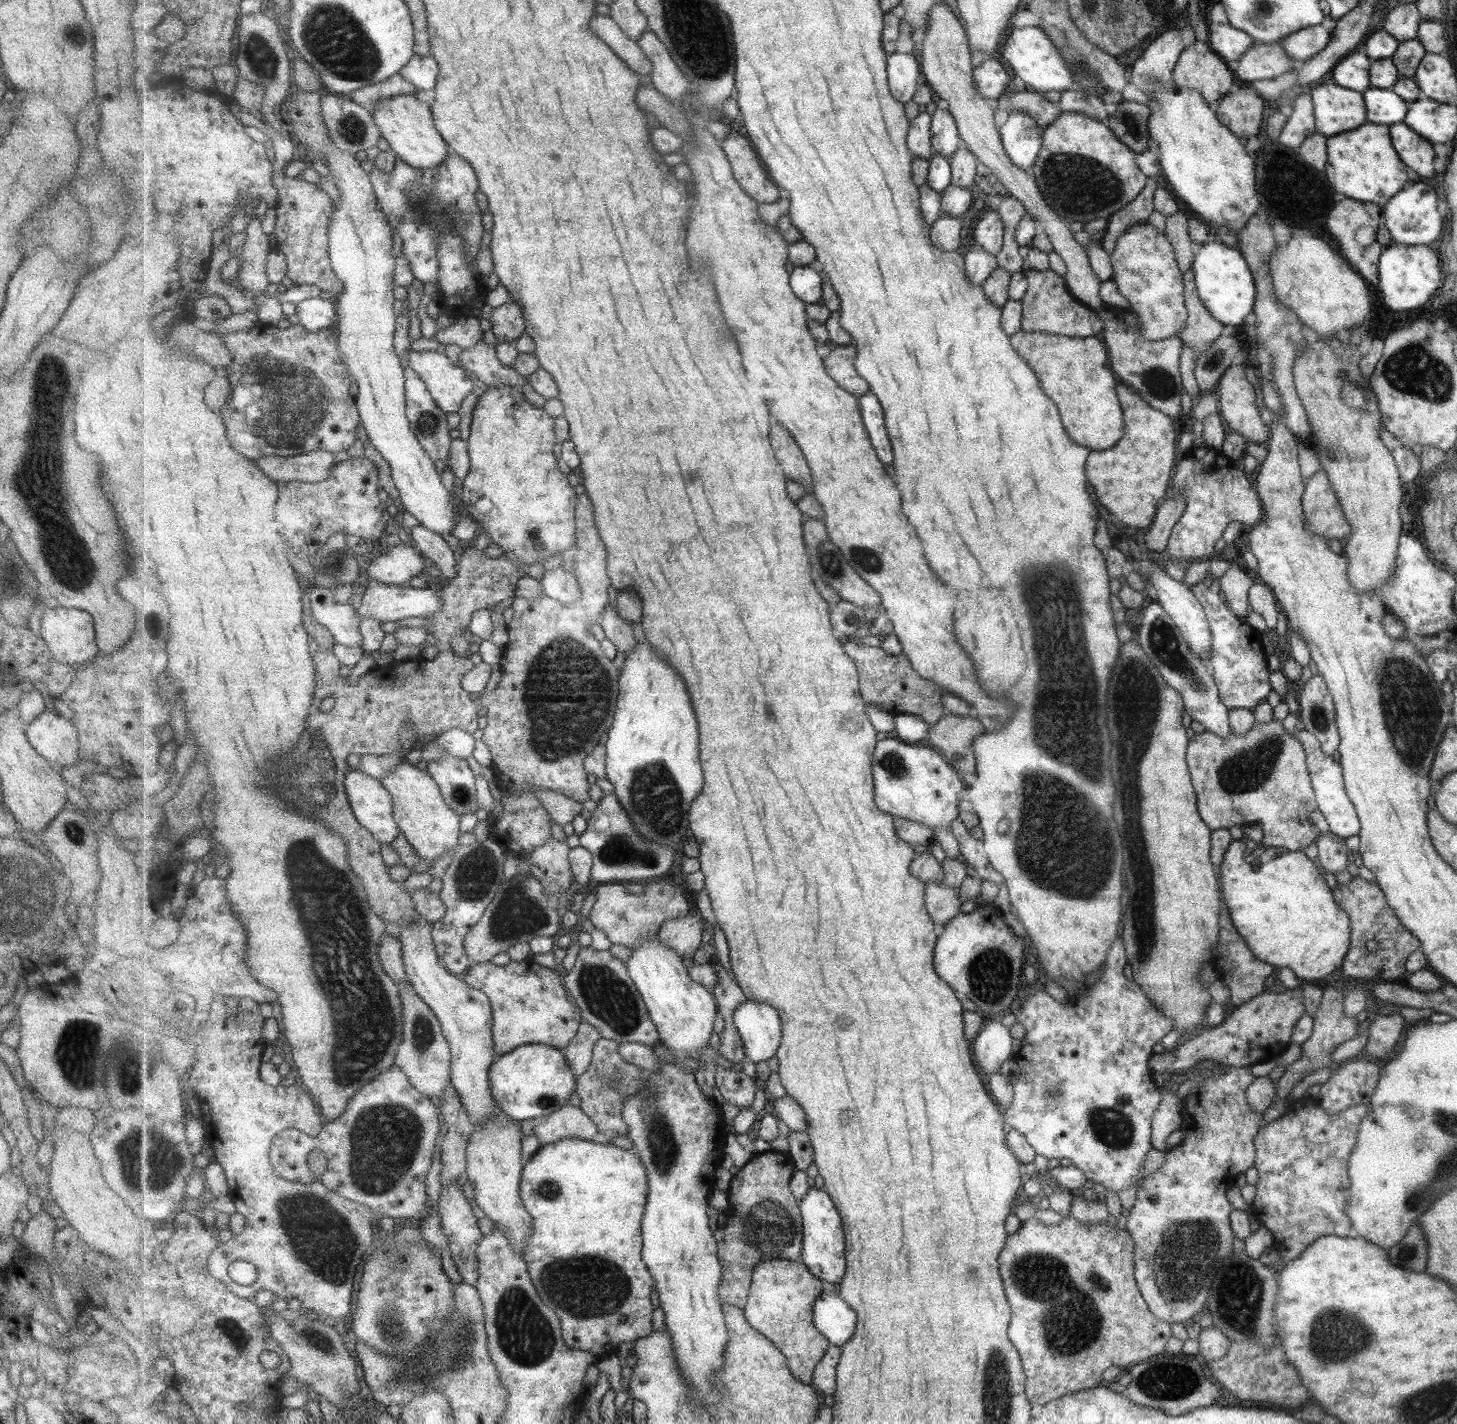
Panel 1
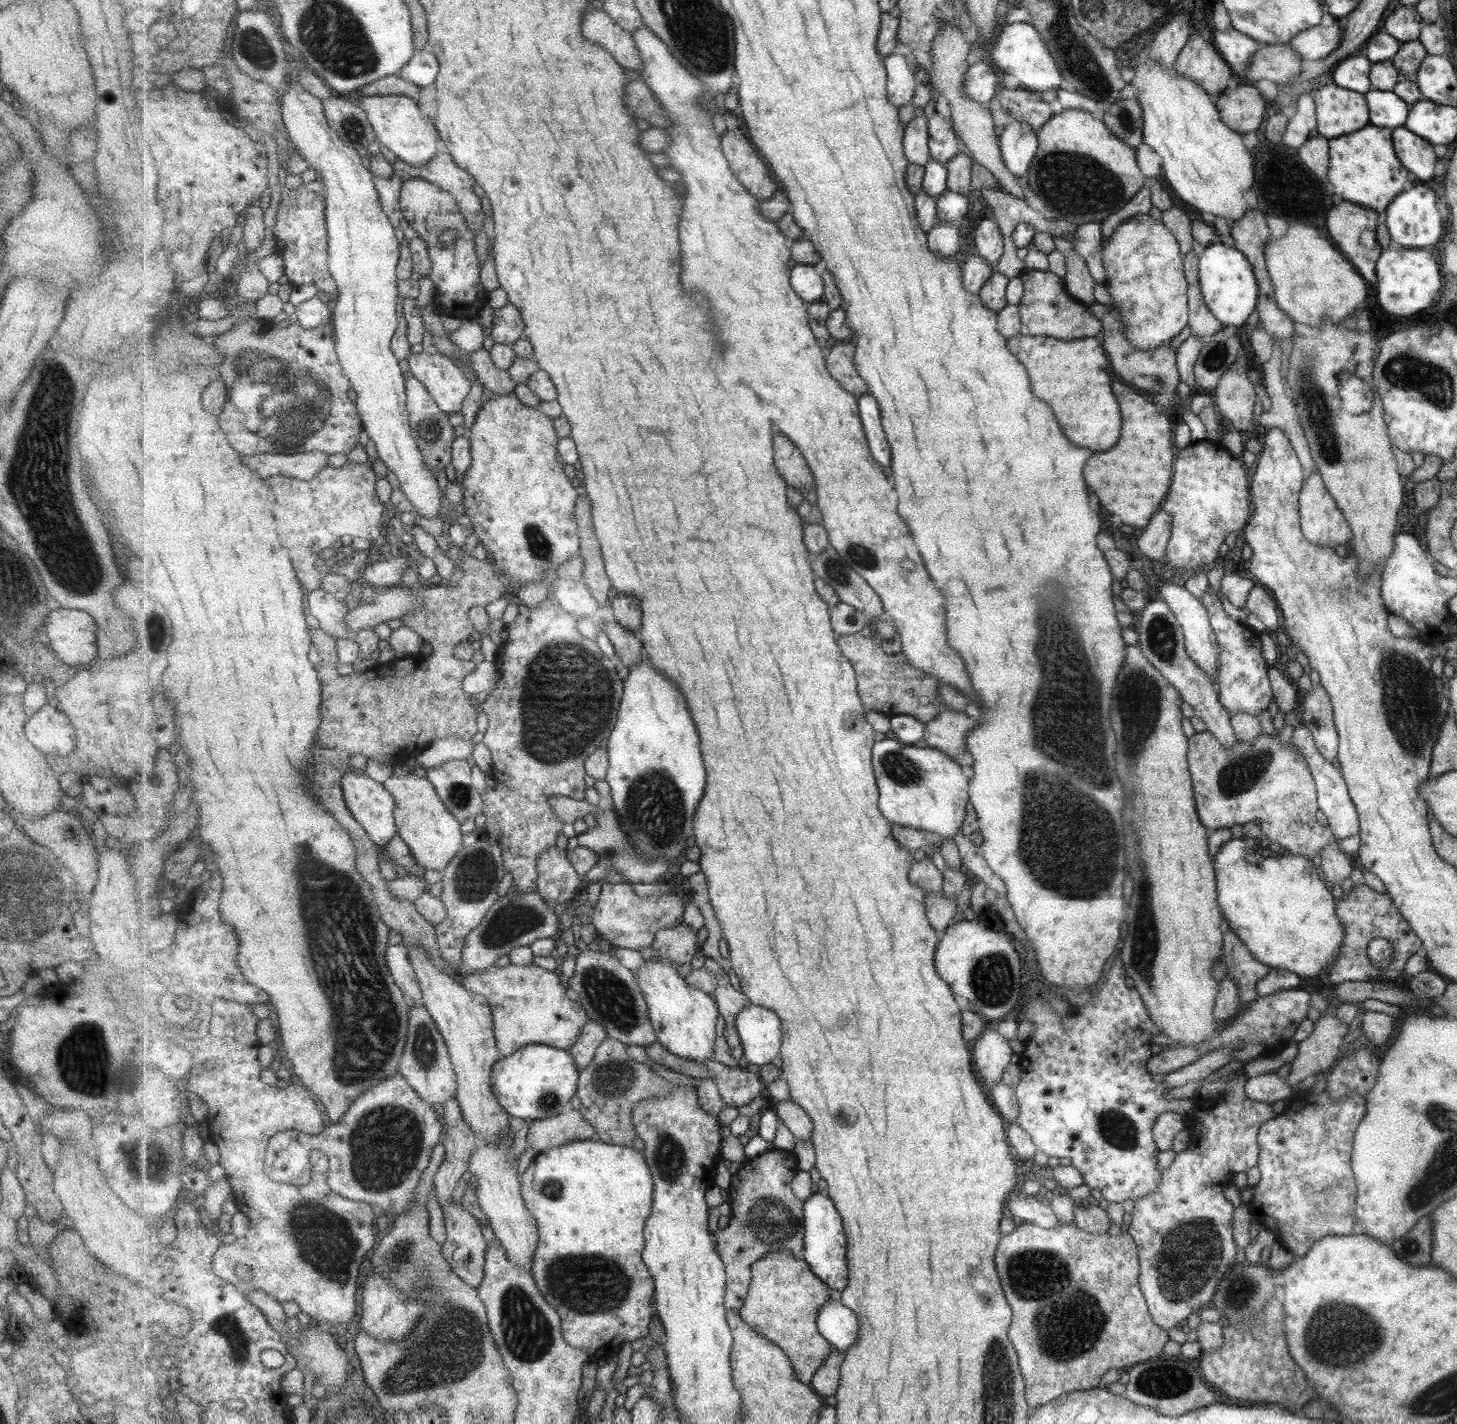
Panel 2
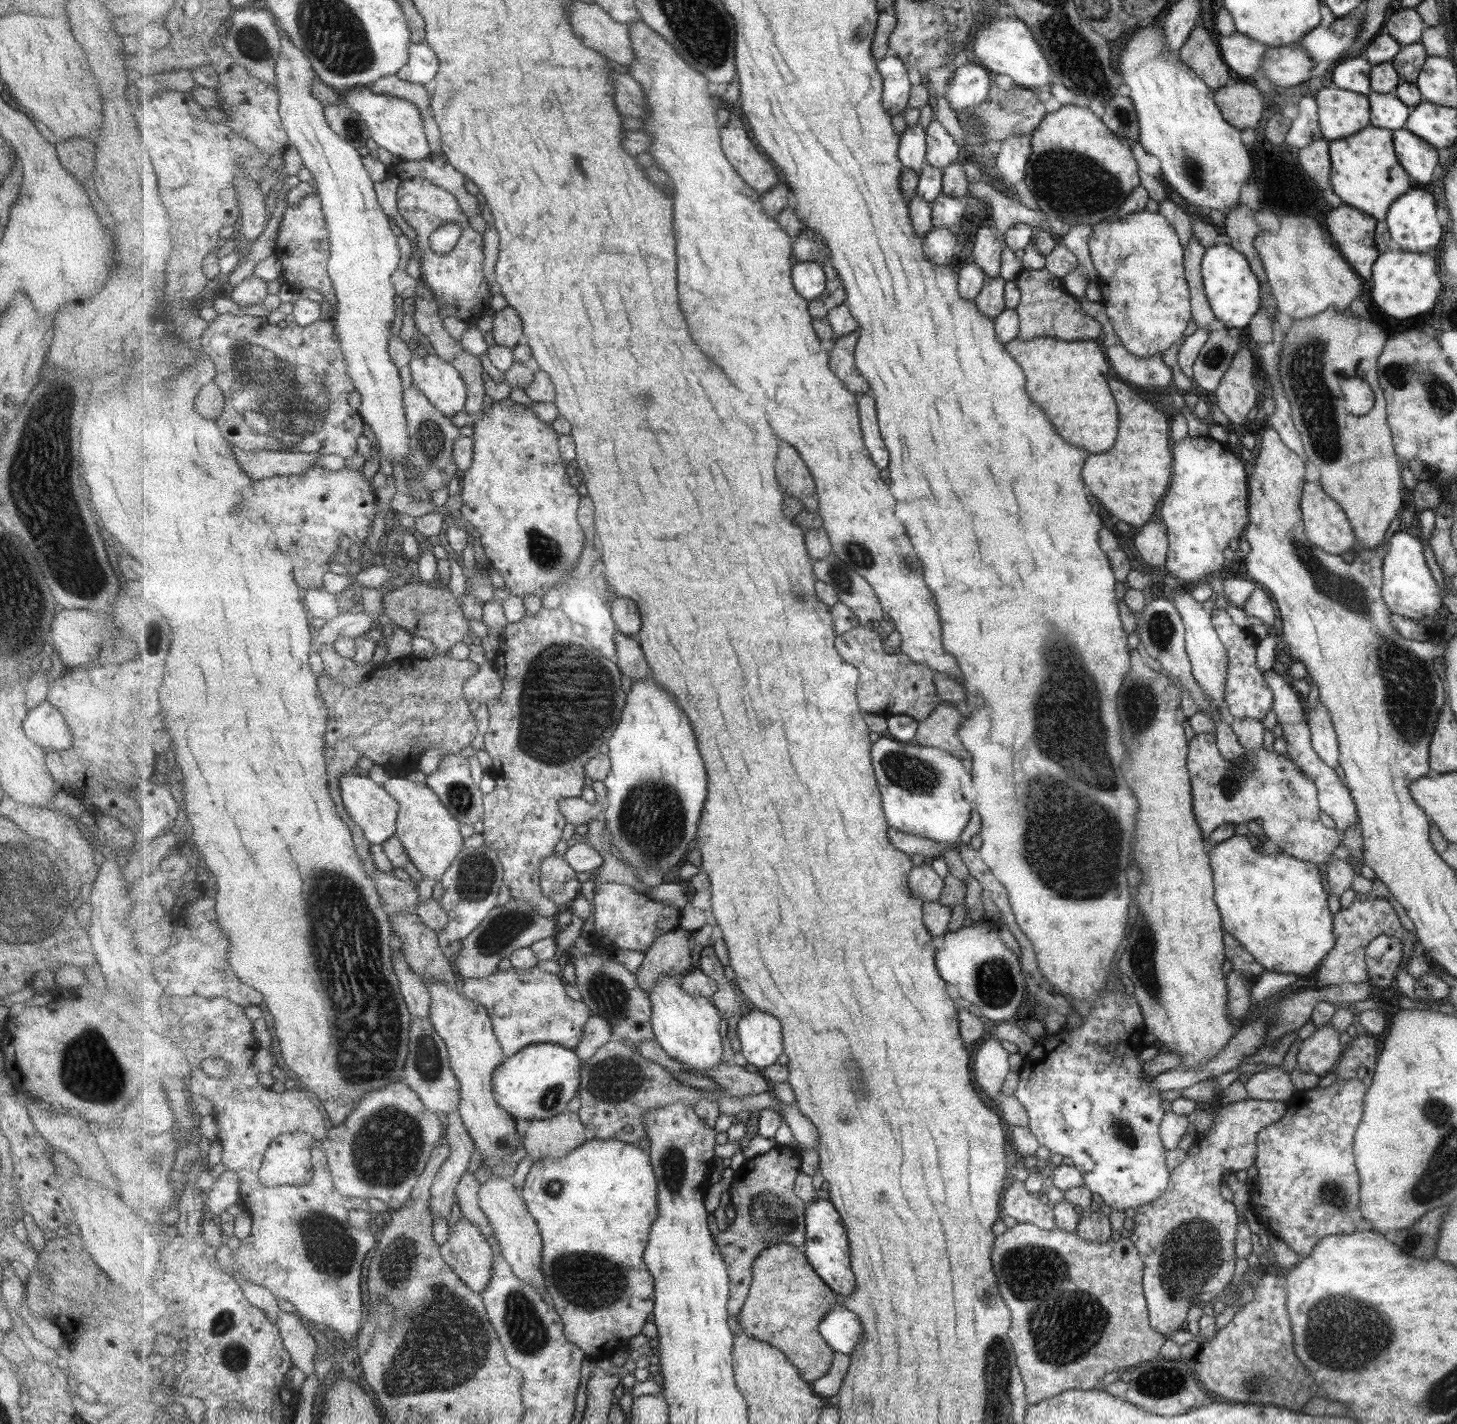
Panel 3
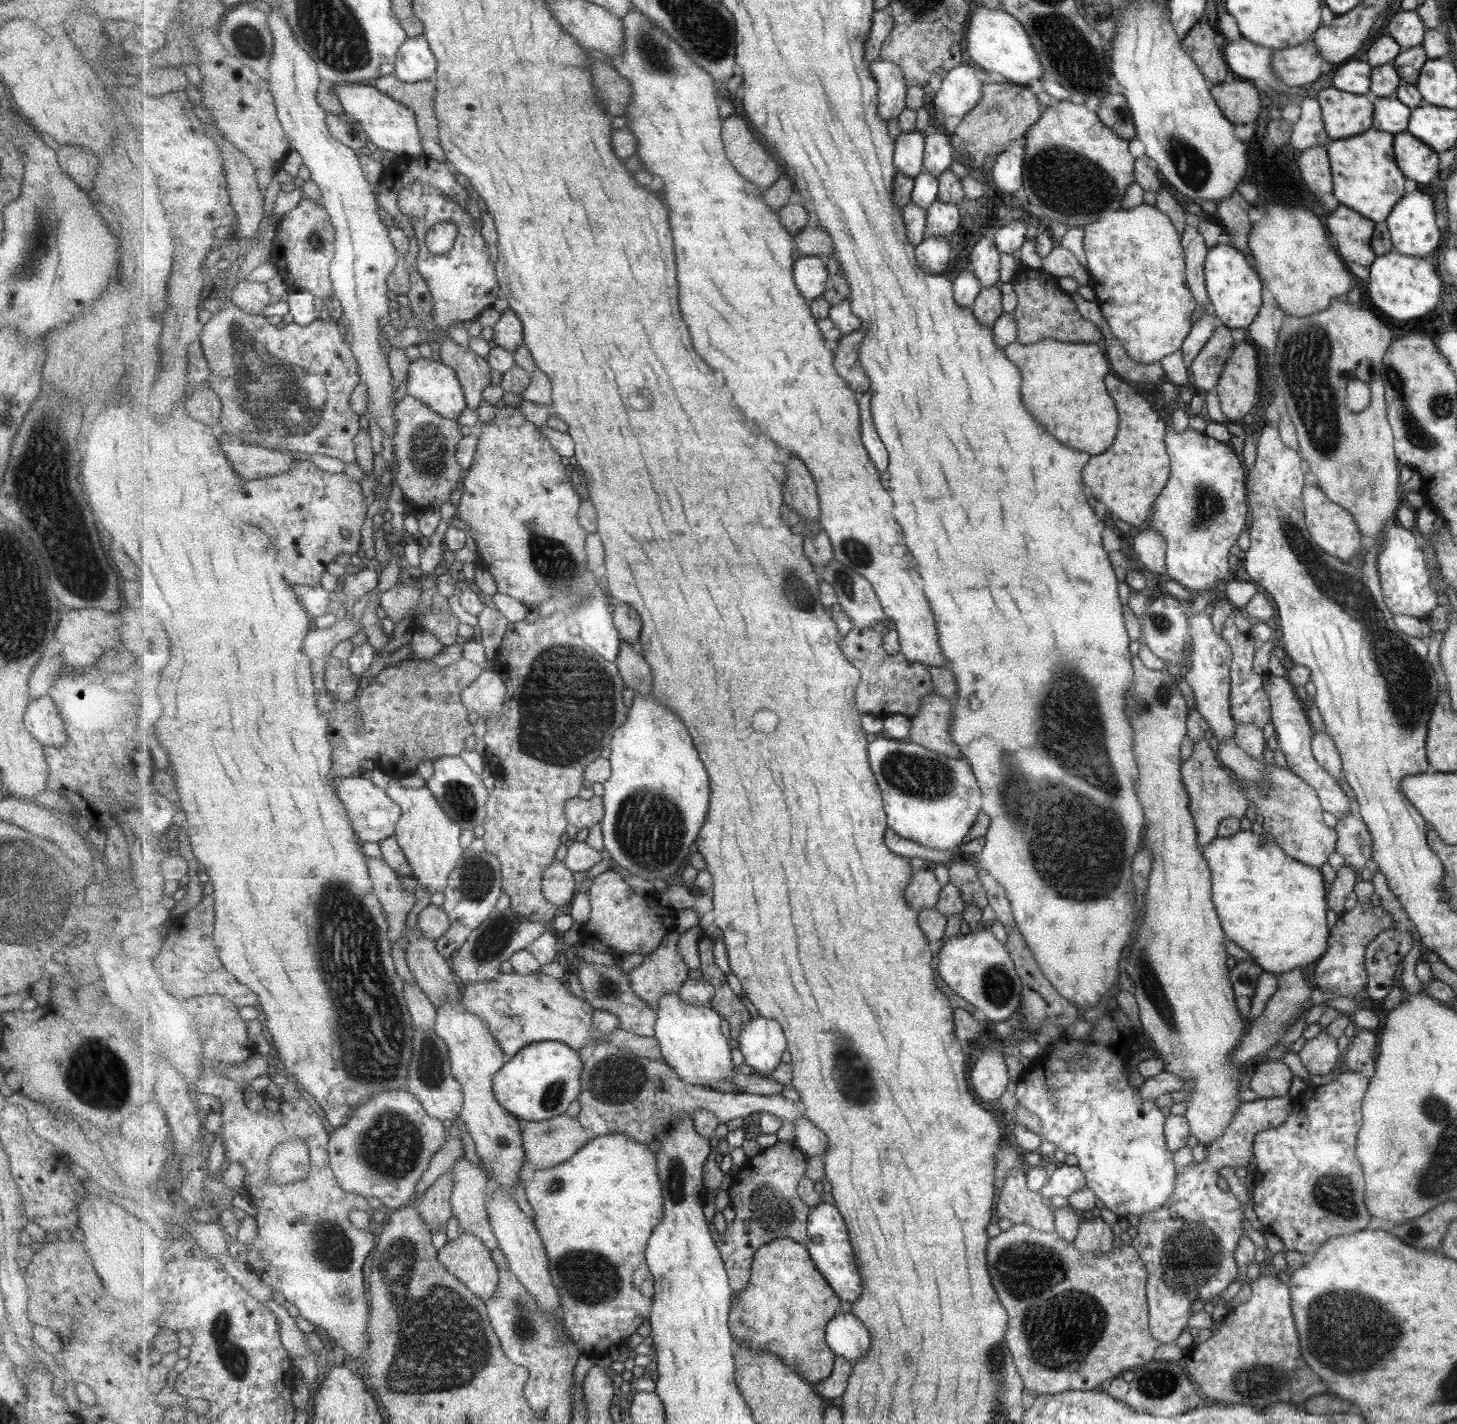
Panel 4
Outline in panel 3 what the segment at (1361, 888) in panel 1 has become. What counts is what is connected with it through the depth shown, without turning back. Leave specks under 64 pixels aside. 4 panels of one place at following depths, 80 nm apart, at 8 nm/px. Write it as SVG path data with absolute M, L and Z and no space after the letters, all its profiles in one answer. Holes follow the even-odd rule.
M1373 893L1356 894L1348 908L1339 909L1334 914L1334 947L1318 964L1318 971L1315 974L1317 982L1325 985L1368 983L1364 950L1369 941L1380 934L1394 936L1402 942L1403 958L1399 969L1411 955L1417 938L1401 926L1395 910L1385 898L1376 897Z

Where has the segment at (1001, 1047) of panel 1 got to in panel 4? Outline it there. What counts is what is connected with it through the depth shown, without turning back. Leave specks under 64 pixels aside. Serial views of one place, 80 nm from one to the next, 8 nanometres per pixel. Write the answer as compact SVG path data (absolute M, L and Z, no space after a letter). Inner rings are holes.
M996 1052L982 1053L972 1061L968 1075L971 1079L971 1088L975 1096L983 1102L995 1102L1007 1088L1007 1070L1003 1064L1003 1057Z

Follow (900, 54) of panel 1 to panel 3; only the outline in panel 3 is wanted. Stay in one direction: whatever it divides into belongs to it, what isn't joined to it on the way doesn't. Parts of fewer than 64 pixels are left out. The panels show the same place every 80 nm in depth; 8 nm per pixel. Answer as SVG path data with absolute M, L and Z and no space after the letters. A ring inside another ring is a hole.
M897 55L883 57L877 63L884 80L883 106L894 117L910 107L913 85L909 82L908 66Z

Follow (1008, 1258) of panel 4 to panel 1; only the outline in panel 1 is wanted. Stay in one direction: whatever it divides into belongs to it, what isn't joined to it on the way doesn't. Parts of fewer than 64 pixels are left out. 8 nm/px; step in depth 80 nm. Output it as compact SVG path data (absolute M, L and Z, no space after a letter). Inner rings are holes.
M1069 1216L1063 1217L1057 1224L1047 1226L1045 1224L1041 1224L1036 1218L1030 1217L1024 1220L1021 1223L1021 1226L1017 1229L1017 1232L1006 1236L1006 1242L1003 1243L1002 1250L999 1251L998 1254L998 1264L999 1264L999 1274L1002 1279L1002 1286L1003 1288L1007 1288L1007 1292L1005 1292L1006 1300L1009 1302L1010 1305L1010 1324L1009 1328L1007 1328L1006 1336L1009 1338L1011 1336L1011 1343L1013 1344L1014 1348L1018 1350L1019 1357L1022 1360L1022 1368L1023 1373L1026 1374L1026 1394L1027 1400L1029 1400L1035 1408L1041 1408L1045 1404L1050 1403L1053 1400L1059 1399L1061 1396L1067 1395L1068 1393L1075 1393L1077 1391L1083 1391L1086 1389L1096 1388L1101 1386L1099 1384L1099 1380L1101 1380L1101 1374L1109 1368L1109 1366L1125 1366L1125 1364L1137 1364L1144 1362L1145 1360L1150 1359L1153 1354L1160 1354L1163 1353L1163 1348L1166 1348L1166 1344L1169 1342L1169 1323L1163 1322L1155 1317L1153 1313L1149 1311L1149 1306L1146 1304L1146 1301L1142 1299L1141 1293L1138 1291L1137 1287L1137 1280L1135 1280L1134 1276L1134 1263L1135 1263L1135 1256L1134 1256L1134 1239L1126 1231L1126 1229L1111 1229L1107 1223L1100 1222L1100 1224L1083 1224L1074 1218Z

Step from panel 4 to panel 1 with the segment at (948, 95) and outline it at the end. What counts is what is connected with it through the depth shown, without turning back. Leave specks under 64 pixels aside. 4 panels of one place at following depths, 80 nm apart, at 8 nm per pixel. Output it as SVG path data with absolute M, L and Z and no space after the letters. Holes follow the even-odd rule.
M998 58L981 61L973 68L975 90L984 100L997 99L1005 90L1011 88L1011 73Z

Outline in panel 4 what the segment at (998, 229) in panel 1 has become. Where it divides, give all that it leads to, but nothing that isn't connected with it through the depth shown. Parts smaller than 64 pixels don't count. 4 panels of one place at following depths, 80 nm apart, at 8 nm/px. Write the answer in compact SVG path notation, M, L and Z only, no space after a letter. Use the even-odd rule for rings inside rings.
M989 234L976 242L968 258L971 264L969 269L980 286L993 286L997 282L997 258L1001 256L997 254L997 245Z

